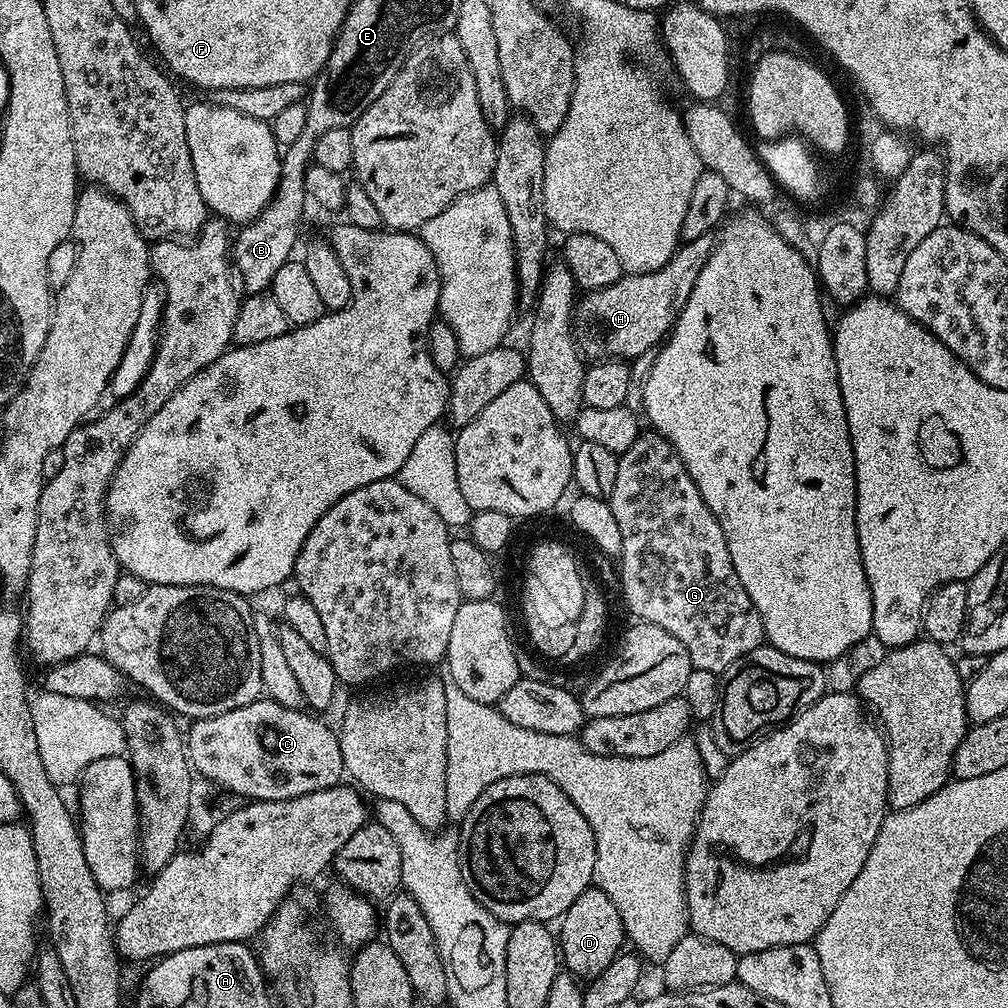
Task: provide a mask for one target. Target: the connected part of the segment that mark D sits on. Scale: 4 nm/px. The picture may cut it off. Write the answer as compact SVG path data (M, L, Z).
M590 886L564 911L558 927L558 947L562 964L567 971L577 978L595 978L614 962L626 944L622 918L618 918L618 906L602 894L602 890Z

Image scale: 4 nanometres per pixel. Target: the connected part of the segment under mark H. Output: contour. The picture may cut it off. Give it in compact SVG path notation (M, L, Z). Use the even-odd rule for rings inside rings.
M712 234L694 238L681 243L669 263L658 270L641 276L623 275L618 282L614 282L610 286L593 292L584 292L574 309L574 331L581 353L592 362L602 360L633 362L640 356L649 355L671 333L672 325L676 323L678 309L690 298L690 290L694 290L694 282L698 278L702 266L706 266L712 249L716 247L717 243L717 237Z

